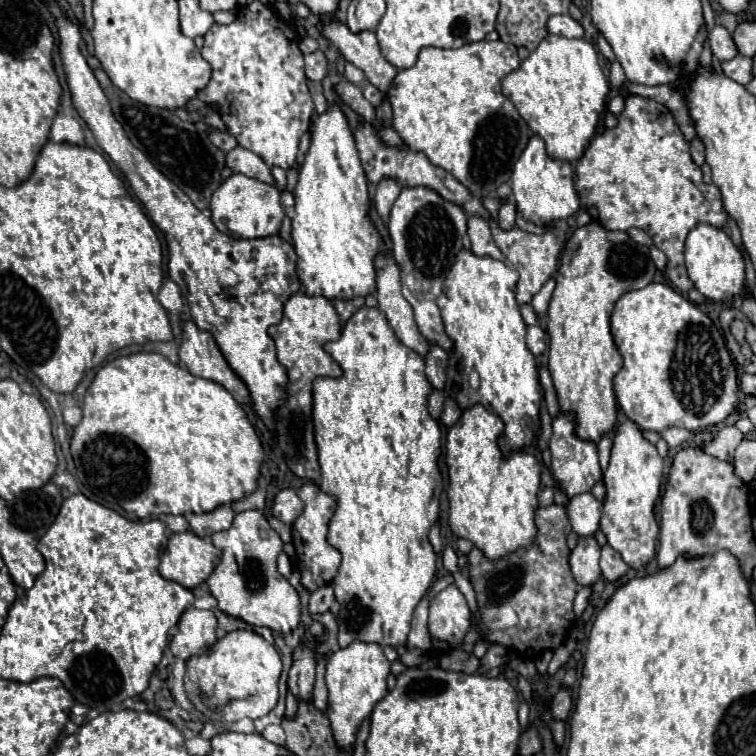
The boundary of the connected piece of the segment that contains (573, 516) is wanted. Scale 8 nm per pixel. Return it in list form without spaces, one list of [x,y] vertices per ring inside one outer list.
[[[578,494],[574,496],[568,506],[568,518],[572,524],[572,530],[582,538],[582,536],[594,536],[598,532],[598,522],[602,514],[602,504],[590,494]]]

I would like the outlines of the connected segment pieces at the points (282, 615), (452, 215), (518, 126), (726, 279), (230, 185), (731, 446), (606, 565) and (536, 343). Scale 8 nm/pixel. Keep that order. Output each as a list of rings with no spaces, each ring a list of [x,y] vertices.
[[[258,510],[238,512],[230,530],[216,532],[212,542],[222,550],[222,560],[206,584],[210,594],[218,600],[218,608],[252,626],[266,626],[280,634],[294,632],[300,624],[300,594],[276,568],[276,556],[282,550],[282,540],[264,514]]]
[[[404,188],[398,200],[392,206],[388,232],[392,240],[392,256],[402,272],[402,294],[414,308],[414,320],[420,328],[420,334],[442,346],[444,350],[452,348],[452,340],[444,334],[440,308],[434,298],[442,294],[444,274],[454,266],[456,254],[464,248],[462,240],[466,234],[468,216],[464,210],[452,202],[446,202],[430,188]]]
[[[480,40],[464,44],[456,50],[422,48],[418,62],[408,70],[400,70],[388,90],[388,100],[394,112],[392,128],[400,134],[402,142],[408,148],[424,152],[434,166],[440,166],[450,172],[474,194],[494,192],[500,184],[510,180],[512,168],[530,140],[530,132],[524,118],[502,94],[504,76],[514,72],[518,66],[518,48],[502,40]]]
[[[700,224],[696,226],[688,238],[686,238],[686,250],[684,250],[684,260],[686,260],[686,270],[694,286],[700,290],[710,300],[716,302],[726,302],[732,300],[736,294],[742,292],[744,288],[744,258],[728,238],[728,234],[720,228],[714,228],[710,224]]]
[[[232,174],[212,196],[210,200],[212,222],[220,232],[226,232],[232,238],[254,240],[274,236],[280,230],[284,210],[280,204],[280,192],[274,186],[248,178],[244,174]]]
[[[724,426],[716,436],[714,440],[706,440],[702,450],[708,454],[708,456],[714,456],[718,460],[726,460],[726,462],[732,462],[734,460],[734,452],[736,448],[740,446],[742,442],[742,432],[736,428],[736,426]]]
[[[610,546],[602,548],[602,558],[600,558],[600,568],[602,568],[602,576],[606,582],[616,582],[620,580],[626,572],[628,572],[628,564],[622,560],[622,556],[612,550]]]
[[[530,326],[528,336],[526,336],[526,344],[534,356],[542,354],[546,350],[546,332],[540,326]]]

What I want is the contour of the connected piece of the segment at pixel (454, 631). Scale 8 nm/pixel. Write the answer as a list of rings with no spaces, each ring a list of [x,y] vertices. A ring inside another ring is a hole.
[[[450,584],[430,600],[428,628],[432,638],[448,642],[450,648],[462,648],[462,640],[472,628],[472,614],[456,584]]]

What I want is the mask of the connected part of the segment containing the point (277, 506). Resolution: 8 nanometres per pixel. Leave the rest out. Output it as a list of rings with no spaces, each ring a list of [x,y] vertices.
[[[284,488],[276,494],[274,498],[274,506],[272,506],[272,514],[282,520],[284,524],[292,524],[298,514],[302,512],[304,502],[298,498],[298,494],[292,488]]]

